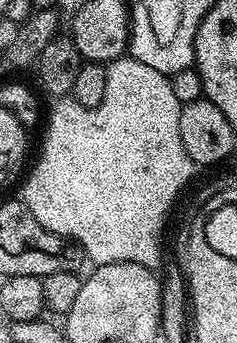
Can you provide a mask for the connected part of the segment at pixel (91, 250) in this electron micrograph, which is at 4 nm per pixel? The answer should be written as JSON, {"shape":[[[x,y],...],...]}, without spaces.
{"shape":[[[124,56],[106,63],[107,79],[105,80],[105,100],[97,104],[97,108],[90,110],[81,104],[77,104],[75,99],[67,96],[51,110],[51,115],[46,115],[47,131],[43,134],[43,147],[39,150],[39,159],[35,162],[35,167],[31,170],[31,175],[27,178],[27,183],[23,186],[21,200],[33,212],[33,216],[49,232],[59,234],[61,237],[72,242],[77,242],[83,249],[84,255],[88,259],[92,258],[92,263],[104,266],[114,262],[132,262],[141,264],[145,268],[158,271],[163,266],[161,257],[158,256],[158,234],[159,225],[164,218],[169,215],[170,205],[174,197],[180,196],[184,191],[183,185],[191,178],[192,170],[195,170],[189,152],[185,152],[185,144],[181,136],[181,112],[184,103],[177,100],[177,92],[173,92],[171,78],[166,74],[157,72],[157,68],[149,68],[149,64],[141,64],[141,60],[130,56]]]}

